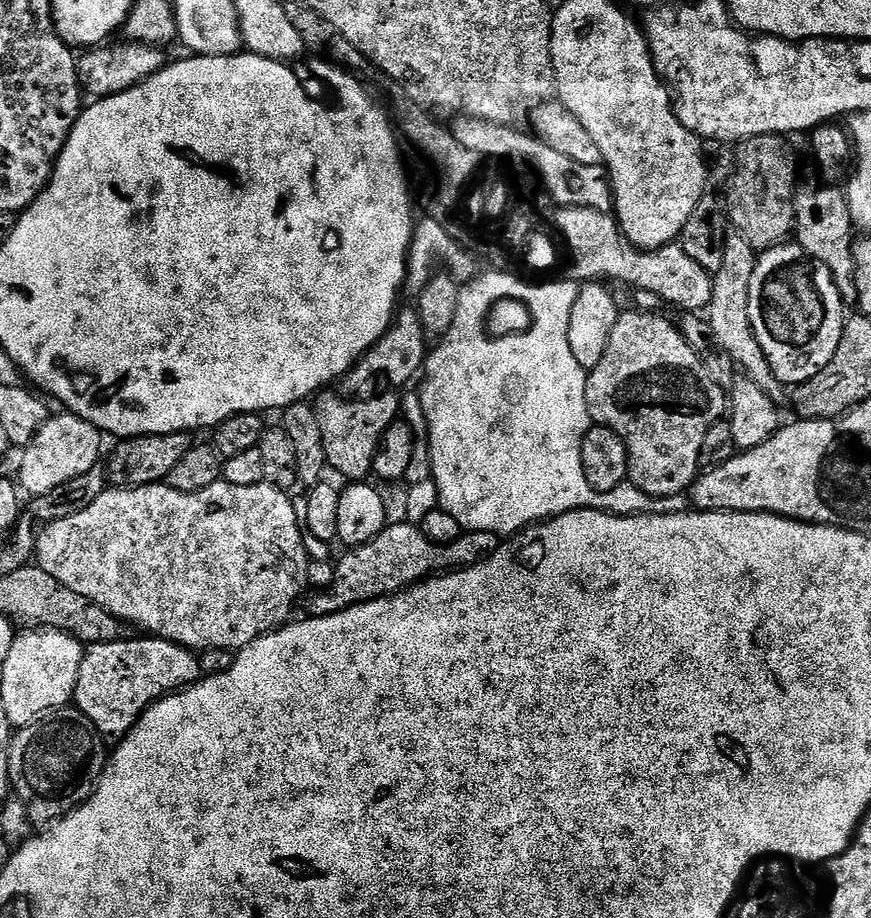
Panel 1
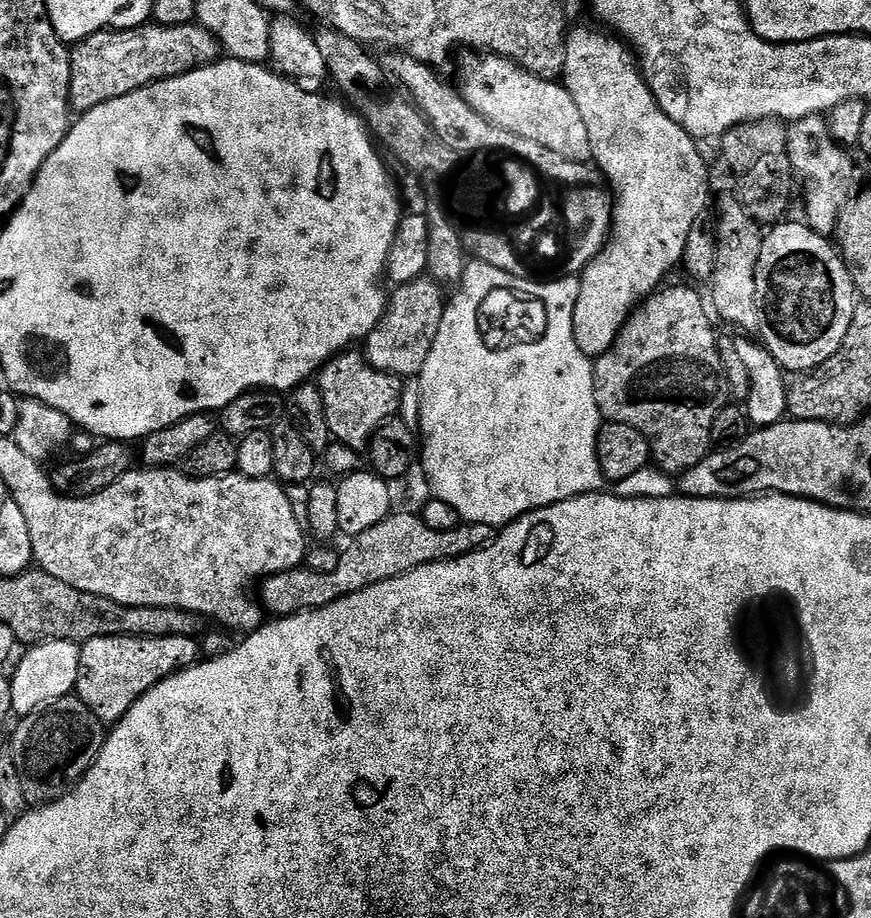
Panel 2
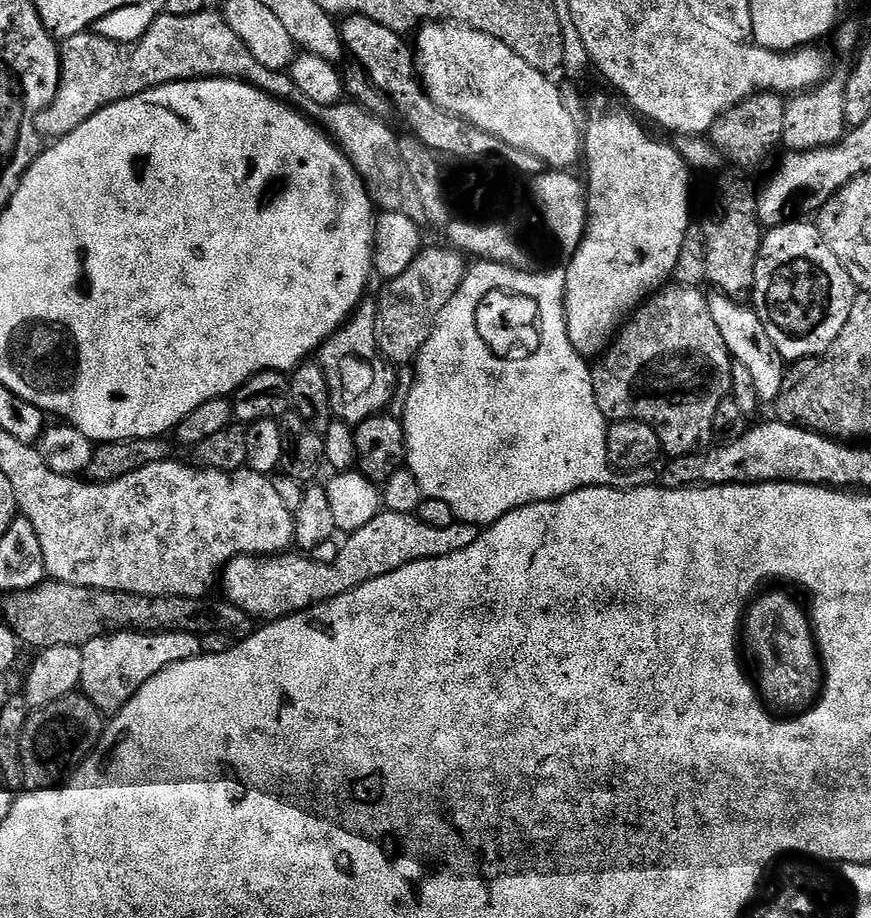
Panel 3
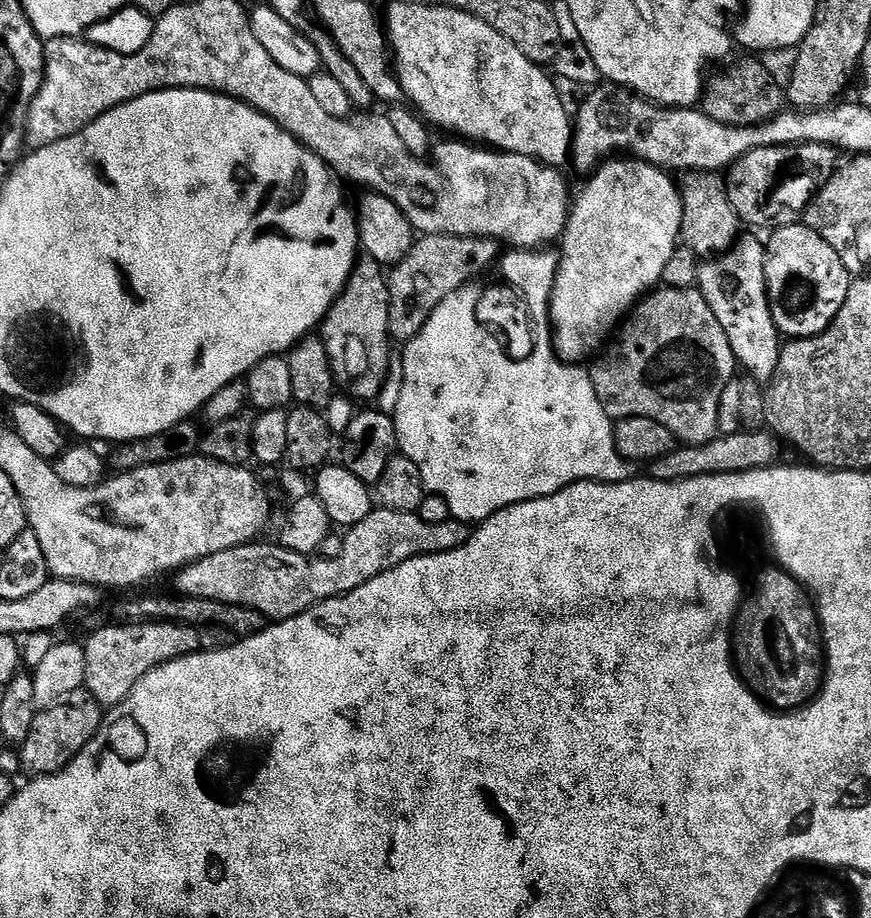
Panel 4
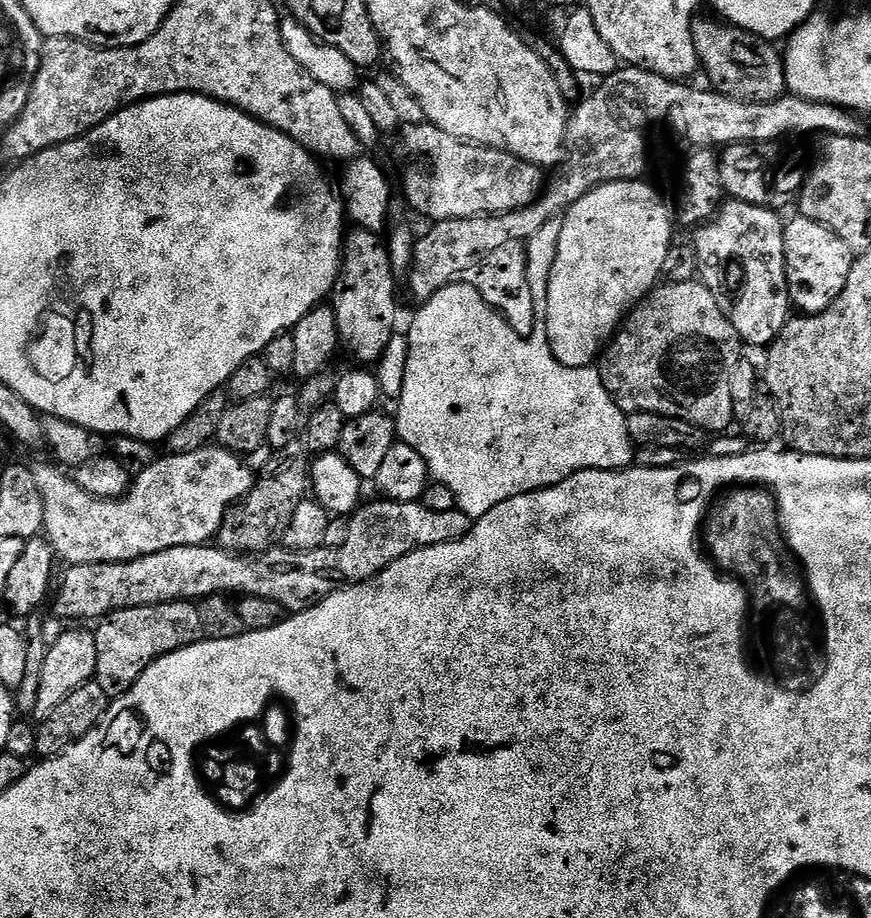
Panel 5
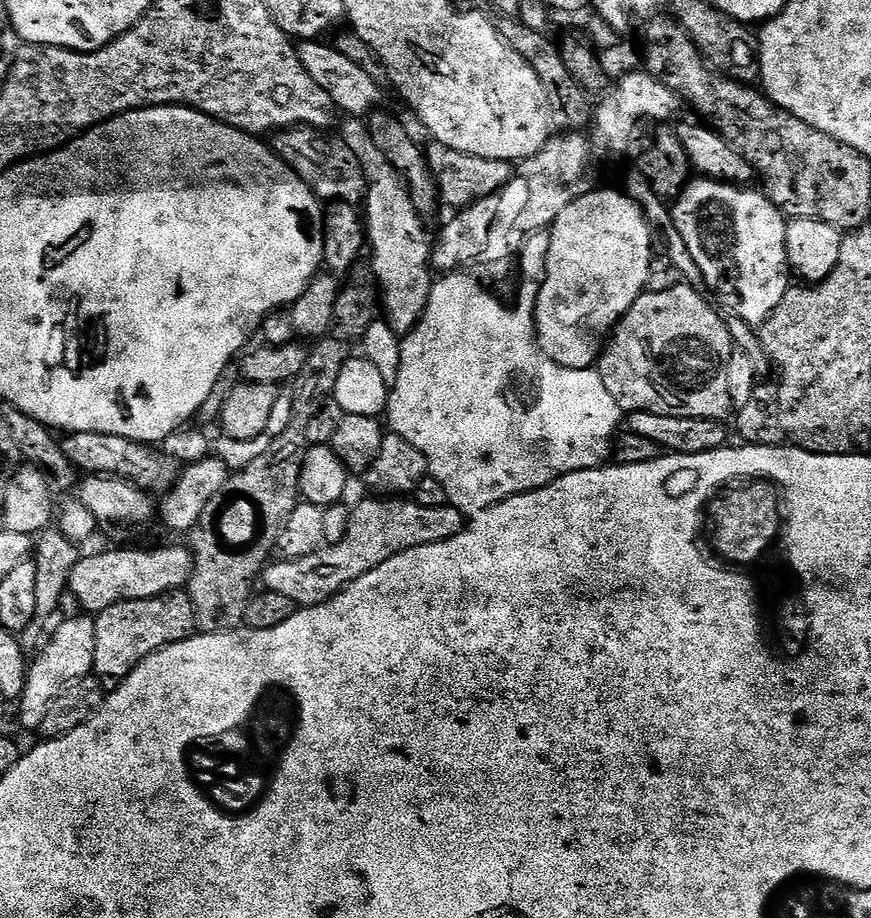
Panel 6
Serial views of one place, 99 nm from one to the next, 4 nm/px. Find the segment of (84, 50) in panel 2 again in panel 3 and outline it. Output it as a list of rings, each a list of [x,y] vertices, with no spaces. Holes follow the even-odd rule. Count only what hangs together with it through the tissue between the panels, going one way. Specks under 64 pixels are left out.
[[[205,10],[185,16],[161,14],[153,19],[139,38],[128,43],[132,45],[119,44],[94,33],[92,30],[79,32],[59,45],[58,92],[54,94],[54,102],[50,102],[50,106],[46,106],[36,119],[36,131],[49,141],[61,140],[66,134],[78,130],[82,122],[94,118],[94,114],[114,102],[183,80],[242,80],[277,100],[292,102],[298,96],[291,75],[287,71],[272,71],[262,66],[219,11]]]

